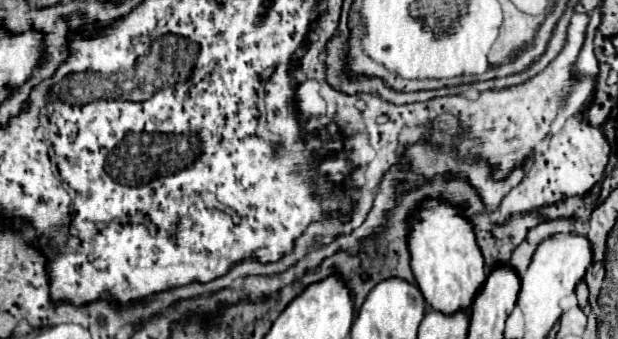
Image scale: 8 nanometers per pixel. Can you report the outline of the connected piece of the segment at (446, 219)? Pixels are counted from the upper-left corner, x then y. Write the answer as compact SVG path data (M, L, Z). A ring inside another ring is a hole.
M426 201L414 217L408 249L416 285L426 303L444 315L470 311L476 295L486 283L486 267L480 249L476 247L472 225L458 215L458 209L448 207L442 201Z

